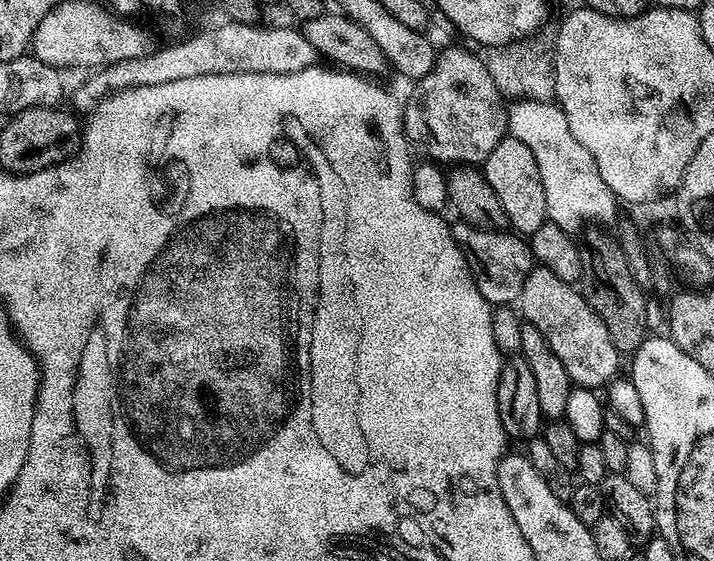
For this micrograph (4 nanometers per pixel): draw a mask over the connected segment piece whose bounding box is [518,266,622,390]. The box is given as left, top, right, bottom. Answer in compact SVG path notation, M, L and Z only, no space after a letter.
M533 267L522 286L518 311L527 323L538 326L542 338L550 342L550 350L554 350L562 366L566 366L566 374L570 374L575 387L600 390L616 379L621 371L622 353L616 349L614 342L610 342L610 333L602 323L602 318L594 314L583 292L562 282L554 270Z

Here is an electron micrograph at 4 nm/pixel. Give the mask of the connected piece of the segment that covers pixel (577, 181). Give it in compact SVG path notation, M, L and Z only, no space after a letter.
M519 100L511 103L508 110L509 135L518 138L529 147L542 177L546 193L548 220L562 230L576 234L589 222L617 219L618 201L610 186L602 182L590 150L570 134L570 122L559 105L545 100Z

